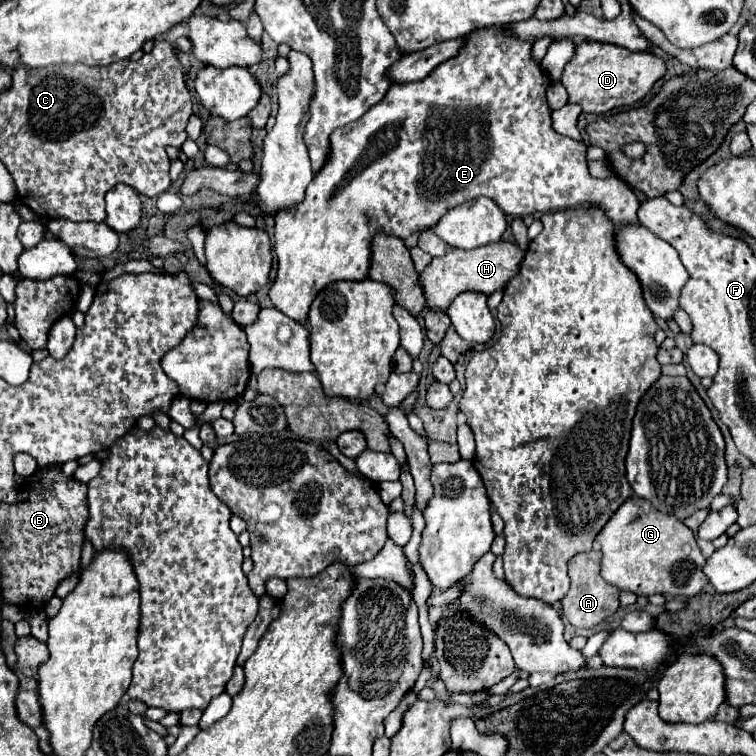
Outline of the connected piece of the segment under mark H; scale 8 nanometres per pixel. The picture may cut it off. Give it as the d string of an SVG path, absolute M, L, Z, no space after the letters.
M507 241L483 245L473 251L463 249L449 249L443 257L433 259L425 271L419 275L423 295L425 295L425 309L447 309L451 301L463 291L479 291L483 295L491 295L497 289L503 289L515 273L519 273L519 265L525 253Z

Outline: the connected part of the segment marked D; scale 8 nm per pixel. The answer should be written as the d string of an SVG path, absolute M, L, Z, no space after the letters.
M583 41L575 45L575 53L561 73L561 83L569 93L569 103L581 105L585 113L601 115L615 107L625 107L641 101L663 75L663 59L649 51L629 51L611 43Z

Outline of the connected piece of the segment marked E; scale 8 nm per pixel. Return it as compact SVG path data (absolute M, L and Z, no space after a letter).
M495 25L489 29L477 29L473 33L467 35L467 45L461 49L461 53L445 63L441 63L435 71L431 71L423 81L417 83L397 83L395 87L389 89L387 97L383 97L383 101L379 105L373 105L367 115L363 115L359 121L339 127L331 133L331 153L329 153L329 161L327 165L321 169L321 173L317 173L311 181L311 185L307 187L305 199L303 203L299 203L295 209L285 209L281 213L275 215L275 233L273 233L273 249L275 255L279 259L279 267L277 267L277 279L273 283L273 287L269 289L269 297L273 301L273 307L279 309L281 313L285 313L287 317L291 317L293 321L299 321L301 325L307 323L307 313L311 307L311 301L319 295L319 291L323 291L327 285L335 283L335 281L363 281L367 277L367 269L369 269L369 241L373 237L373 233L383 231L389 235L397 235L401 239L407 239L411 233L415 231L423 231L423 229L431 229L439 223L439 219L453 207L471 201L475 197L491 197L493 201L497 201L499 209L507 215L515 215L515 217L525 217L525 215L535 215L535 213L547 213L547 211L557 211L557 209L571 209L577 205L593 205L593 207L601 207L605 211L605 215L615 223L639 223L637 221L637 209L639 209L639 199L637 195L623 185L621 179L617 177L607 177L607 179L595 179L589 175L587 171L587 145L583 141L575 141L571 137L559 135L557 131L553 131L551 127L551 109L547 105L545 99L545 91L549 87L549 77L543 75L541 67L537 63L531 61L531 43L521 41L521 39L513 39L513 37L505 37L503 35L503 27Z

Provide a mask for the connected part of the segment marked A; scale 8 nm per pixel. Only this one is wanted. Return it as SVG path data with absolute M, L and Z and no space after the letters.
M593 549L593 551L587 551L587 553L579 553L577 557L573 557L569 561L571 589L561 599L561 605L563 605L563 613L565 613L567 621L573 627L593 629L593 627L603 623L607 617L611 617L619 609L619 595L621 595L621 591L615 589L615 585L603 581L601 573L599 573L601 557L603 557L603 553L599 553L599 549Z

